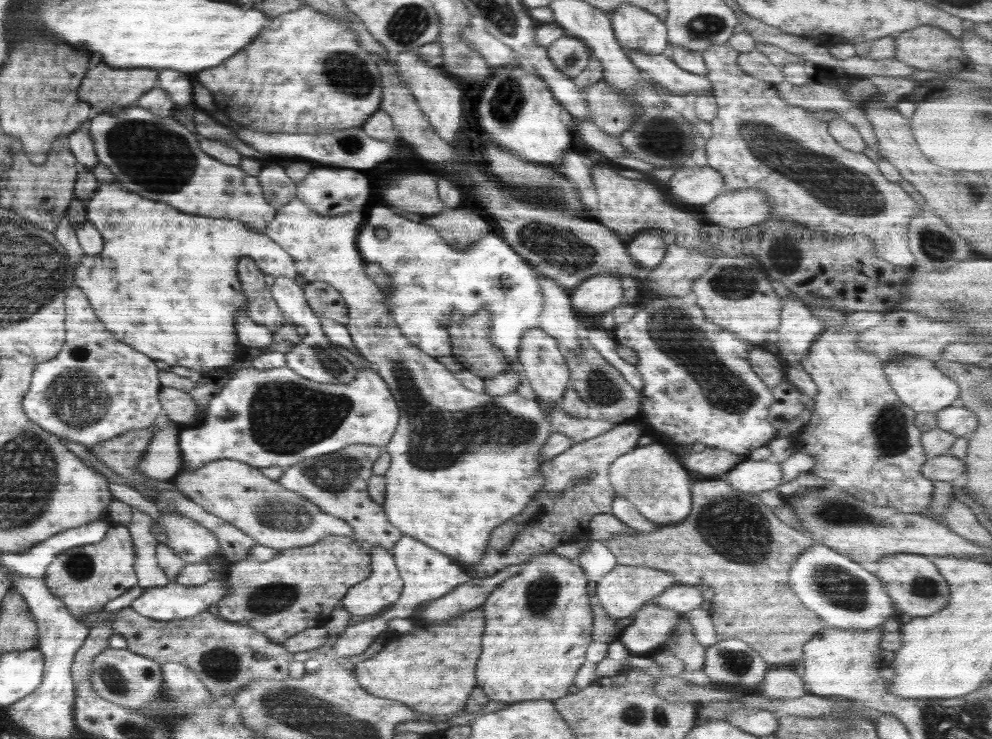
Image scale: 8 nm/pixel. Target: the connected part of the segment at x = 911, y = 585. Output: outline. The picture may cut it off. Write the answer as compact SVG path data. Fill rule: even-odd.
M899 553L880 558L875 574L886 587L888 596L898 610L911 617L930 616L938 610L946 608L950 602L950 587L946 579L938 574L936 565L930 556L920 554Z

